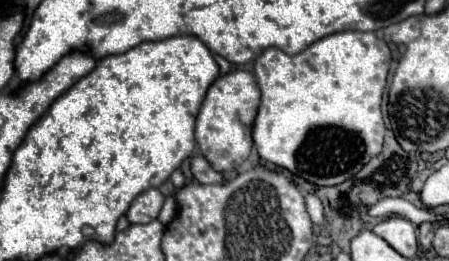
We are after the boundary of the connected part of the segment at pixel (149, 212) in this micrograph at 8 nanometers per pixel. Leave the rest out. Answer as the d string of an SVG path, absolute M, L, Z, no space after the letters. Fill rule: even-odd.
M150 188L150 190L142 192L140 196L134 198L134 202L130 204L130 208L126 212L128 222L130 224L144 224L144 222L156 220L158 212L162 208L162 202L164 202L164 196L160 194L160 190Z

